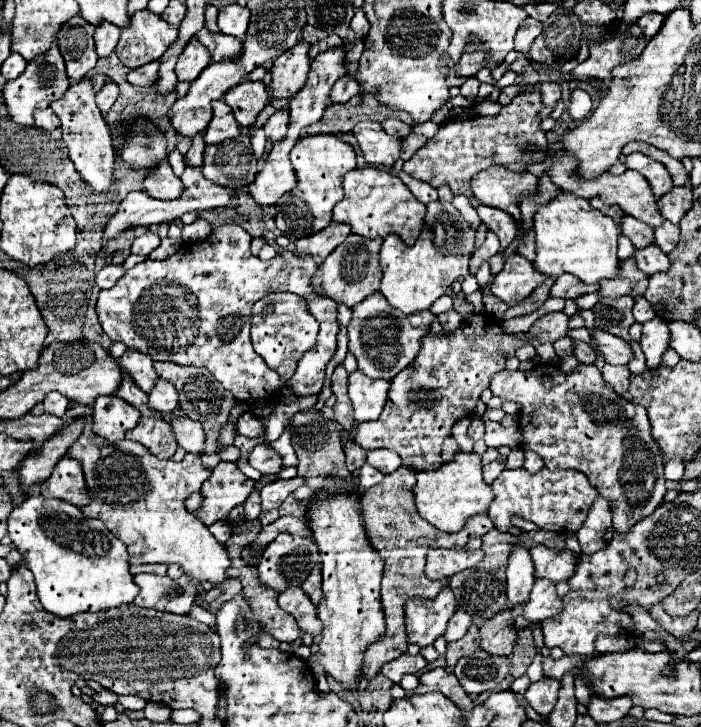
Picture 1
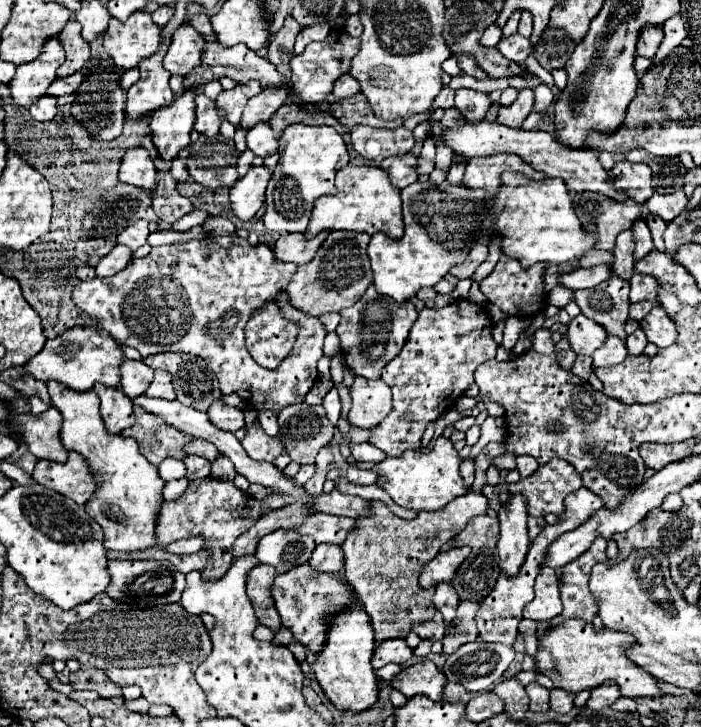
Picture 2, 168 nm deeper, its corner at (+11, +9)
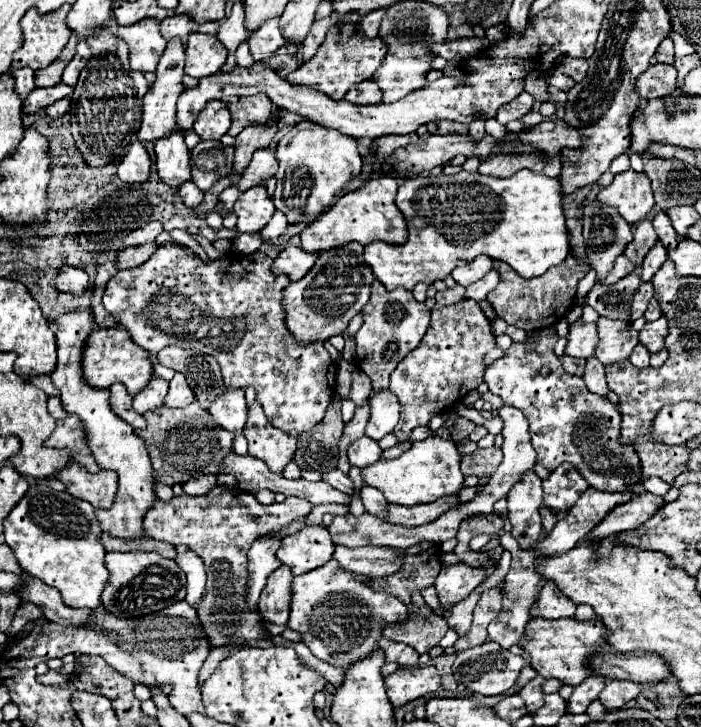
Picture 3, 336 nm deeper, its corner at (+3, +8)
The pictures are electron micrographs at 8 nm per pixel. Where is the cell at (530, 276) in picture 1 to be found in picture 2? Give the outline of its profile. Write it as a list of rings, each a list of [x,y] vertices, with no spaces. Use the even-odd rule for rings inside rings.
[[[506,255],[500,257],[496,269],[480,283],[480,291],[488,297],[488,301],[496,307],[500,307],[504,313],[512,315],[512,317],[534,317],[540,311],[546,309],[546,291],[544,291],[544,271],[546,271],[548,263],[536,263],[530,269],[522,269],[518,261],[508,259]]]

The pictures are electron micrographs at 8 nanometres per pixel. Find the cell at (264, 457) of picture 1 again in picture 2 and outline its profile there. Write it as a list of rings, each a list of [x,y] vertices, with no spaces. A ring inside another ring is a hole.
[[[254,421],[252,425],[246,425],[246,435],[240,443],[242,443],[244,451],[256,461],[270,461],[272,463],[284,451],[282,441],[278,437],[266,435],[258,421]]]

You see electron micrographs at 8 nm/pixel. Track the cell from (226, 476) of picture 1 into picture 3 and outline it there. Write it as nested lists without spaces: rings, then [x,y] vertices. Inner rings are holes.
[[[216,486],[212,488],[208,494],[202,496],[176,496],[168,502],[164,500],[156,500],[154,506],[146,512],[144,516],[144,530],[150,538],[154,540],[162,540],[168,542],[172,546],[184,544],[190,550],[194,550],[206,566],[208,572],[208,582],[206,582],[206,592],[204,592],[204,600],[200,602],[198,608],[198,616],[200,622],[204,626],[204,632],[210,640],[212,646],[224,646],[230,644],[230,638],[244,638],[244,640],[260,640],[264,636],[268,636],[262,630],[262,618],[258,612],[248,612],[244,608],[244,590],[246,590],[246,554],[248,548],[252,546],[252,542],[272,530],[280,530],[282,526],[290,524],[294,518],[306,516],[312,510],[312,504],[304,498],[298,496],[286,496],[284,502],[274,502],[274,504],[260,504],[254,494],[238,490],[238,488],[226,488],[226,486]]]

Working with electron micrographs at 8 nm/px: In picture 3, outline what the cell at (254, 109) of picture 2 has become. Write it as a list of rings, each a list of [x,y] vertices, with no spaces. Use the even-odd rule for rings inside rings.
[[[278,118],[266,122],[266,124],[250,124],[246,126],[238,138],[236,138],[236,166],[234,172],[242,174],[242,170],[250,164],[252,154],[256,152],[256,148],[264,148],[270,146],[274,134],[278,130]]]

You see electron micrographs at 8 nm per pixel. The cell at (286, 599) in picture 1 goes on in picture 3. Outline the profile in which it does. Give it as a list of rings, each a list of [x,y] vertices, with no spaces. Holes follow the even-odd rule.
[[[336,560],[326,562],[292,580],[292,604],[288,628],[302,634],[302,642],[310,652],[332,664],[346,668],[352,660],[368,656],[382,638],[382,628],[408,618],[406,606],[388,594],[374,592],[366,584],[366,576],[342,570]]]

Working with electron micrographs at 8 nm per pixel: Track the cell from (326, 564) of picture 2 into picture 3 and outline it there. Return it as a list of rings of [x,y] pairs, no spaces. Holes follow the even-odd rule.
[[[336,546],[334,560],[348,572],[364,576],[388,576],[400,568],[402,550],[392,548],[346,548]]]

